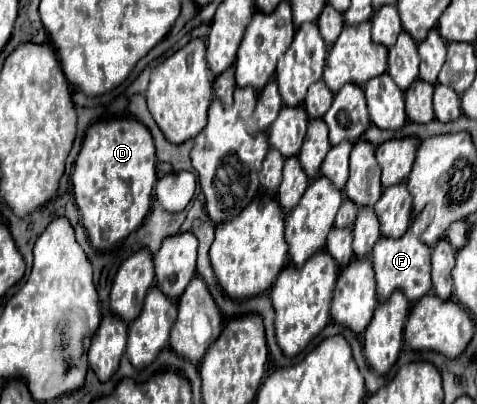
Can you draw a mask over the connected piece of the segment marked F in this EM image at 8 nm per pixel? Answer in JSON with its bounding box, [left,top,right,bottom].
[372,212,432,302]

